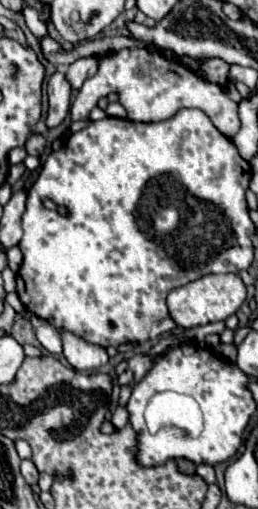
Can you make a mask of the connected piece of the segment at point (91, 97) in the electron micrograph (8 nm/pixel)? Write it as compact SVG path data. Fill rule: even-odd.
M156 46L124 48L116 54L102 56L98 72L80 88L70 108L70 118L74 122L88 120L98 100L112 92L118 94L118 102L128 110L128 118L134 122L162 122L178 114L178 110L182 108L198 108L222 134L236 134L240 130L238 104L228 98L222 86L204 80L198 72L186 68L180 62L166 58L164 52Z

